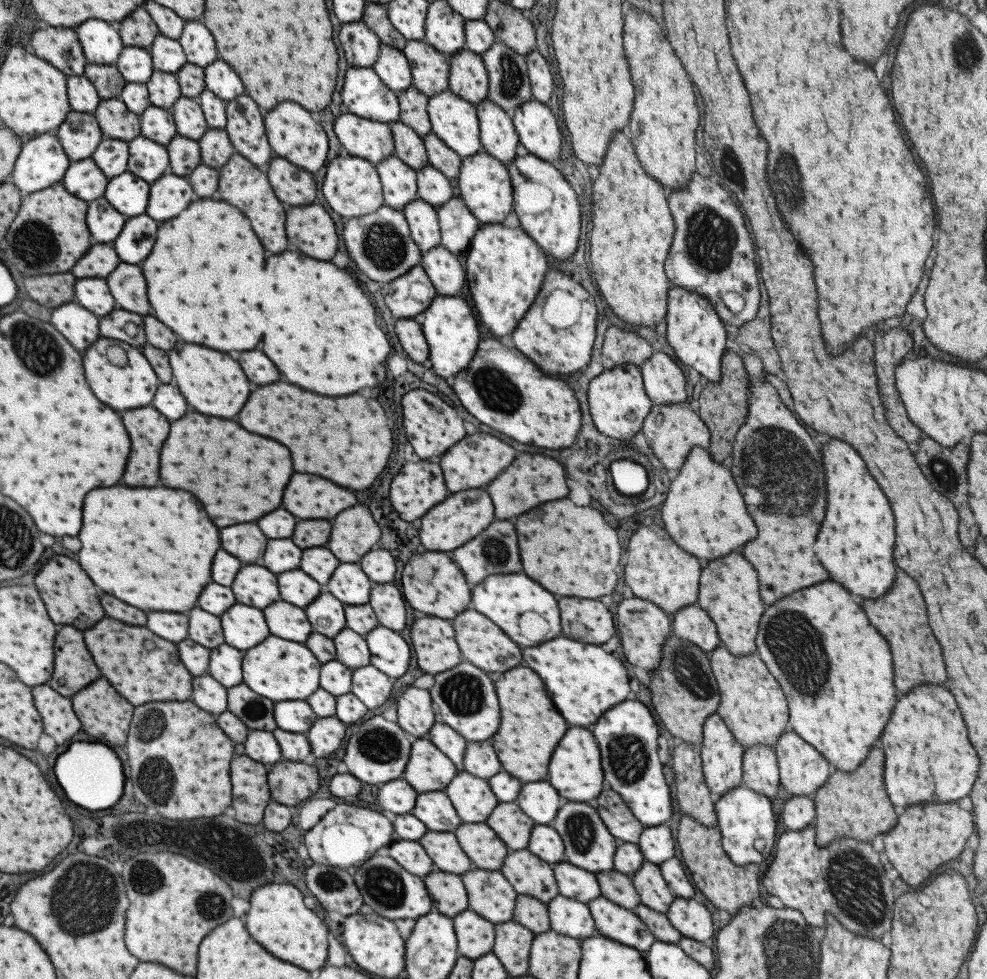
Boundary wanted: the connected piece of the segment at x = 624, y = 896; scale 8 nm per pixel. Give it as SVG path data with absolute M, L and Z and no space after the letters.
M609 870L609 872L603 871L594 875L599 885L600 895L611 900L613 904L621 908L633 908L639 904L639 896L626 874Z

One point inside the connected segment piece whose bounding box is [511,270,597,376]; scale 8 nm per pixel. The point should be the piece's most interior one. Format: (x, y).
(563, 350)

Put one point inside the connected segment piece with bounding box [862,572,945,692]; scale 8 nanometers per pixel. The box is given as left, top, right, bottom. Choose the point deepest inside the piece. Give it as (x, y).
(899, 614)

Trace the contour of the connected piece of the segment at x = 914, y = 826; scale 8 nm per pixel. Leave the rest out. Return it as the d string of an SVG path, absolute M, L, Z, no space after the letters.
M957 802L917 803L907 806L899 814L897 824L883 834L883 850L903 882L916 888L939 864L957 858L969 834L971 814L961 810Z

